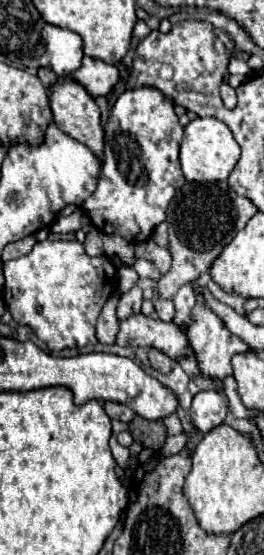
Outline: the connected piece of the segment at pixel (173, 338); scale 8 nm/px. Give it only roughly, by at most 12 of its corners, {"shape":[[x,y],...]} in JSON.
{"shape":[[143,314],[119,320],[119,346],[153,346],[171,358],[191,352],[175,324]]}

